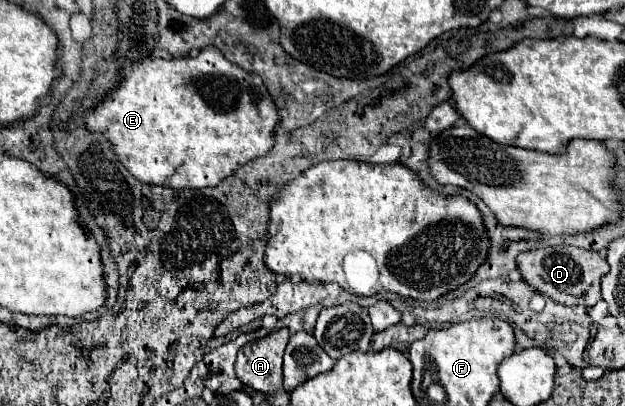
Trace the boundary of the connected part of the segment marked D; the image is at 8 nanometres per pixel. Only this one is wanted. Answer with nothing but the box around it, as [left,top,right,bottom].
[517,246,609,308]

